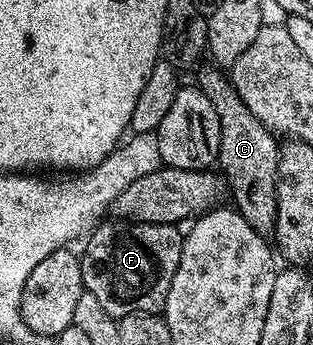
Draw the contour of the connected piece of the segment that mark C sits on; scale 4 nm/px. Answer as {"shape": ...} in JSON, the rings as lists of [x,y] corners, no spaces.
{"shape":[[[219,71],[201,72],[197,86],[205,93],[205,97],[209,97],[209,101],[213,101],[213,109],[217,109],[217,121],[221,125],[217,167],[225,176],[225,183],[230,191],[232,187],[235,209],[249,221],[256,232],[262,235],[272,234],[276,219],[275,178],[280,149],[276,136],[264,123],[257,121],[253,113],[249,113],[245,101],[241,101],[224,72],[223,75]]]}

